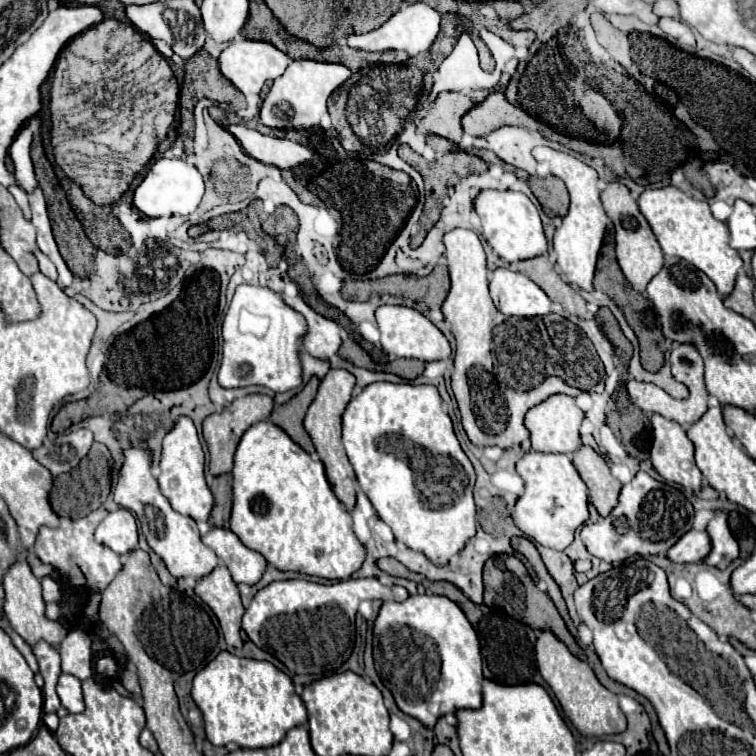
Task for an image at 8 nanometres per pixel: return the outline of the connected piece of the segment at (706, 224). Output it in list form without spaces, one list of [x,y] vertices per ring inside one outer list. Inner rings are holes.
[[[665,187],[665,189],[643,191],[643,195],[639,197],[639,209],[641,209],[643,217],[649,221],[651,229],[667,257],[685,259],[693,267],[701,269],[715,283],[721,297],[731,295],[743,261],[741,261],[739,253],[729,247],[727,225],[717,221],[711,215],[709,205],[705,201],[697,201],[677,187]]]

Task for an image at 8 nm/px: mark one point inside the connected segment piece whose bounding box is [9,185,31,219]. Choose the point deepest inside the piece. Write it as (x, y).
(20, 196)

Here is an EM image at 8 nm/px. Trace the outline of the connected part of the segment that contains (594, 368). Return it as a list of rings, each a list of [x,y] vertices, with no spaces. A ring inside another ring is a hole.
[[[453,229],[445,235],[443,241],[447,247],[445,257],[447,257],[449,275],[451,275],[451,289],[441,311],[445,315],[445,321],[449,321],[455,337],[455,369],[451,375],[451,389],[459,403],[465,433],[471,439],[471,443],[479,447],[497,445],[507,449],[513,445],[521,445],[525,439],[529,439],[529,431],[523,425],[525,413],[531,407],[539,405],[549,395],[565,393],[575,397],[581,391],[593,389],[601,381],[603,363],[593,343],[581,329],[575,329],[569,337],[565,337],[563,349],[557,349],[557,345],[547,333],[543,319],[537,319],[537,321],[511,319],[497,311],[489,295],[489,273],[487,273],[485,251],[479,237],[473,231]]]

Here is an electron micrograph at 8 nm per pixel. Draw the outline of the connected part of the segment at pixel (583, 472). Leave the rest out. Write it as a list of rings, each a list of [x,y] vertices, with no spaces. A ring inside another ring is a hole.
[[[581,447],[573,457],[573,465],[589,489],[593,507],[601,517],[607,517],[617,505],[621,483],[611,475],[605,459],[591,447]]]

